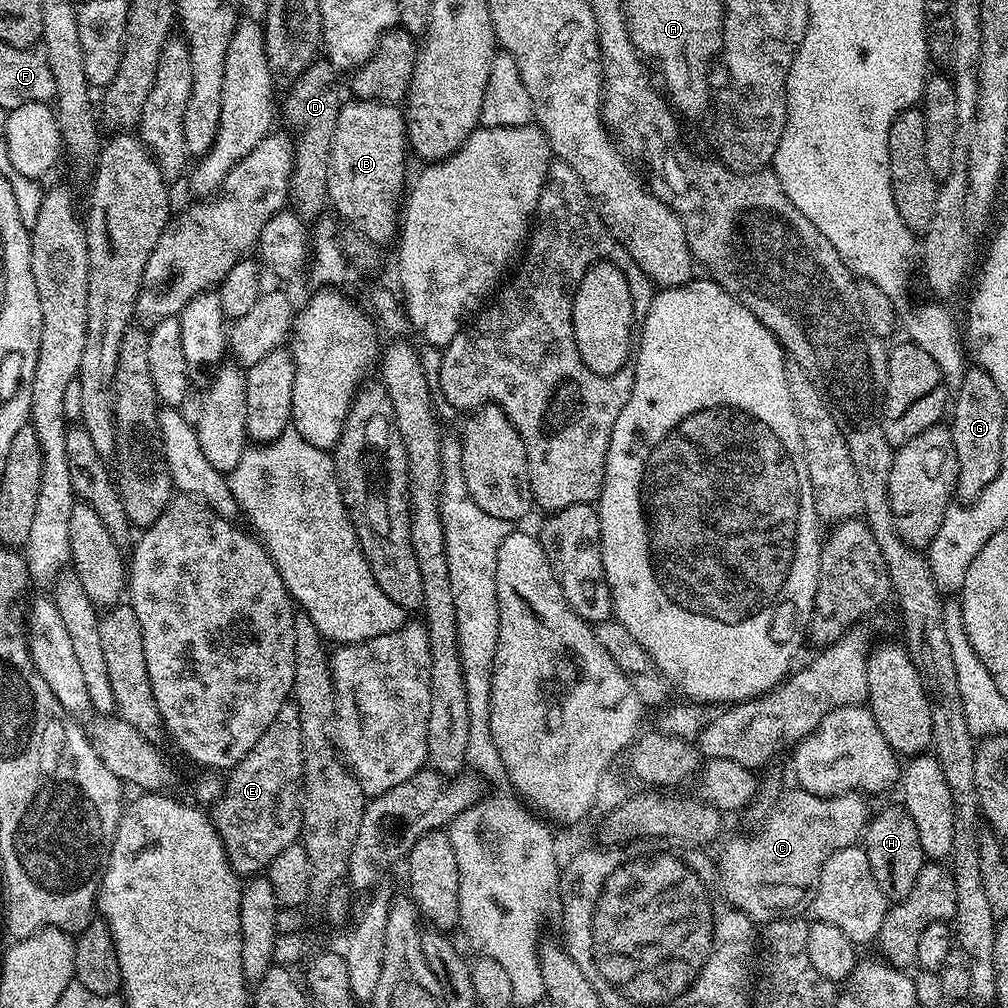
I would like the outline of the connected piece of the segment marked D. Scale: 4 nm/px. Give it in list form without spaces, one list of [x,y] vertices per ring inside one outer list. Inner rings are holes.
[[[317,59],[301,76],[291,81],[289,88],[292,89],[284,96],[284,120],[294,133],[288,204],[297,217],[300,215],[309,222],[315,222],[325,215],[330,204],[330,142],[334,142],[334,126],[338,126],[338,114],[350,96],[349,89],[345,85],[343,88],[336,76],[339,76],[337,69],[333,68],[327,59]]]

